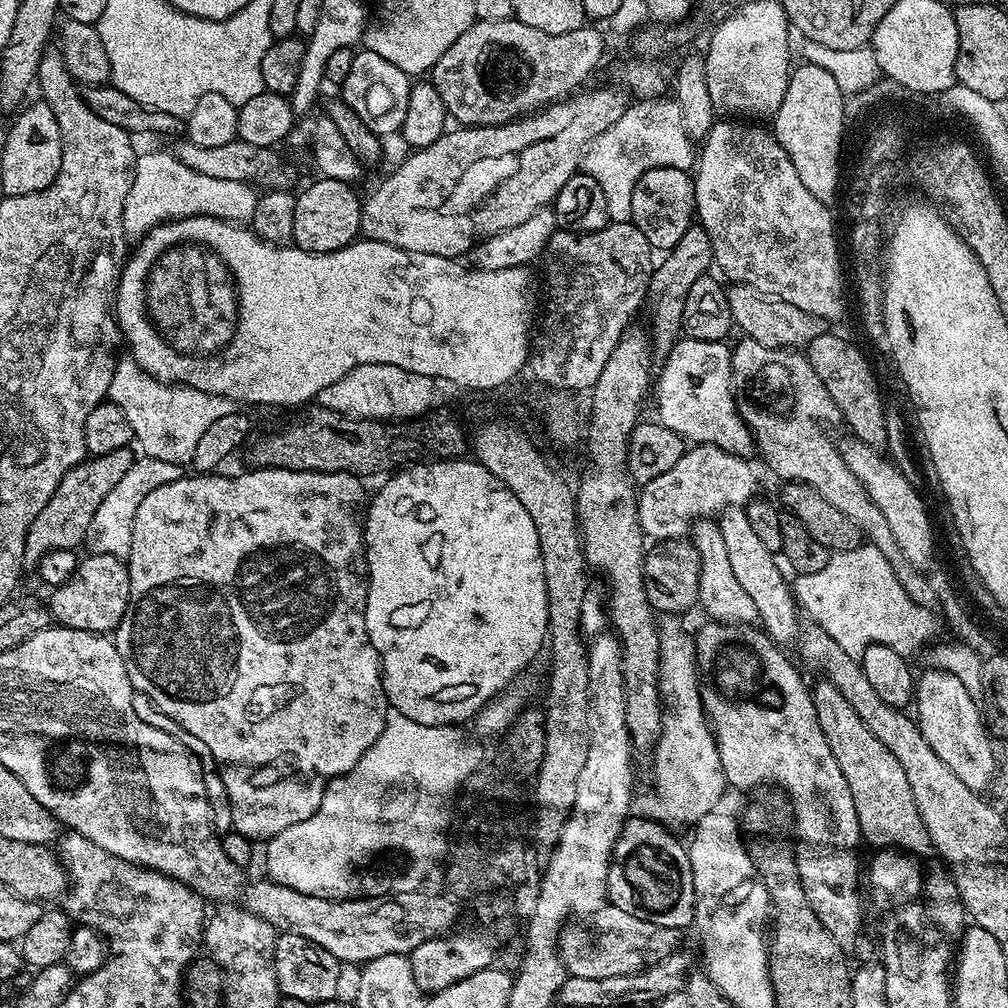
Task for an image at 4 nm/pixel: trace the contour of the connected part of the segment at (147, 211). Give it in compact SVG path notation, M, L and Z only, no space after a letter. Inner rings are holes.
M171 151L144 152L136 157L134 182L126 194L122 214L124 234L129 241L139 242L146 233L172 220L191 216L213 216L219 220L251 222L254 218L257 190L246 182L230 182L226 178L210 178L198 170L190 170Z

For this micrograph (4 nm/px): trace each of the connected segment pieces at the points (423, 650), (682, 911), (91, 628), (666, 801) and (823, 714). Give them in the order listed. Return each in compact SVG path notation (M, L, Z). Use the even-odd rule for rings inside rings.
M436 458L433 464L416 464L413 468L401 467L395 474L389 475L384 485L376 492L376 497L371 497L370 503L366 508L366 519L364 521L364 554L368 562L368 597L366 598L366 630L370 634L370 642L374 646L374 650L380 655L380 673L382 674L382 686L384 693L388 699L391 711L406 714L406 718L414 718L414 722L425 724L426 726L460 726L471 721L472 717L479 714L485 706L499 696L505 688L513 683L512 680L536 655L540 652L540 647L545 647L548 640L548 599L546 598L546 578L542 570L542 554L538 546L538 530L534 526L534 522L530 522L530 514L526 514L526 510L522 506L522 502L518 502L518 498L514 498L514 494L510 494L508 487L502 482L498 482L498 478L494 478L494 474L490 474L490 470L486 470L486 466L477 464L472 458Z
M644 840L634 844L632 850L632 858L620 858L624 872L620 872L618 878L618 892L608 894L607 903L618 906L618 910L626 910L626 914L634 914L634 918L649 920L658 926L691 929L696 919L696 895L690 864L682 864L686 870L678 870L678 864L674 864L670 854L660 854ZM640 865L644 867L641 872Z
M85 555L77 563L74 574L65 584L51 589L52 597L46 600L51 619L61 628L73 628L83 632L112 634L126 614L130 598L130 574L128 565L118 556Z
M668 618L659 629L660 634L660 685L661 697L666 701L666 711L662 716L662 727L654 741L656 753L652 756L652 780L656 783L656 796L648 796L644 800L643 815L649 820L658 820L665 826L672 824L695 825L707 812L713 811L720 800L720 795L726 791L722 762L718 758L716 738L712 727L708 725L708 715L704 713L700 697L700 677L694 655L694 640L680 629L679 619Z
M823 678L817 679L815 688L811 689L814 710L818 714L818 726L822 726L822 734L830 745L830 754L834 754L842 775L846 778L846 786L850 786L850 798L854 798L854 810L858 810L858 826L861 837L875 846L899 846L905 853L929 851L932 839L928 828L922 822L918 810L914 806L914 794L910 794L910 782L906 779L906 772L902 770L902 764L878 738L874 738L866 722L858 718L858 712L842 698L838 686Z

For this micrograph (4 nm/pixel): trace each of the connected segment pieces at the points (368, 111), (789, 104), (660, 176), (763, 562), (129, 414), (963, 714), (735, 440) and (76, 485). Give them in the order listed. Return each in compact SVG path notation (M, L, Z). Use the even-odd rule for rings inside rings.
M367 50L356 52L350 74L346 74L346 82L342 85L342 99L344 103L354 110L358 118L366 125L375 136L387 138L388 135L399 133L402 122L406 118L406 102L412 89L410 77L394 62L386 62L379 54Z
M805 62L800 66L791 69L786 98L782 98L782 106L778 106L774 117L774 135L788 152L804 184L817 186L823 180L828 184L836 184L840 180L840 139L844 136L846 124L846 96L834 82L833 75L820 66ZM819 144L824 144L824 160L820 157Z
M654 166L638 178L638 182L632 191L630 198L630 210L632 211L631 224L646 237L646 242L654 250L661 248L661 253L667 254L672 251L672 247L686 234L688 228L693 227L696 216L696 181L688 172L683 172L671 166Z
M743 507L724 508L718 517L718 523L734 578L738 579L742 590L746 591L746 594L749 594L750 599L754 601L757 617L763 629L773 641L781 646L793 643L800 632L800 625L798 626L796 618L798 608L791 587L788 582L786 584L775 562L775 555L769 552L753 533Z
M131 358L121 359L117 363L107 399L124 409L126 422L130 422L135 443L140 443L139 451L143 455L162 458L162 462L174 462L181 466L191 465L198 441L209 426L234 411L231 400L207 396L205 392L185 388L182 384L166 384L156 380L141 370Z
M936 669L926 672L921 678L919 675L913 691L917 728L926 738L926 742L930 743L934 754L937 754L972 792L983 793L991 780L991 784L993 783L998 770L998 756L994 754L980 710L974 704L975 697L954 674Z
M677 340L663 357L660 377L654 380L655 419L662 426L682 433L685 441L713 444L735 456L748 458L753 455L754 441L744 420L736 413L729 376L730 348L726 345L718 340Z
M126 447L110 454L86 458L65 474L62 482L58 484L58 490L54 490L50 502L42 506L41 512L30 525L26 536L25 569L35 569L41 558L54 550L76 550L83 545L86 530L90 527L90 521L94 519L94 513L98 511L102 498L106 498L106 494L110 494L114 485L126 475L126 470L130 470L134 459L132 451L131 447Z

